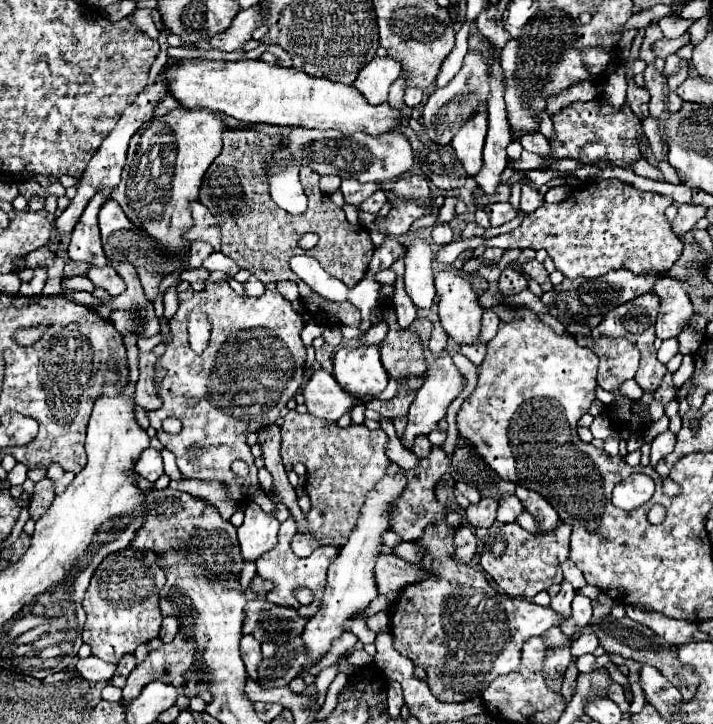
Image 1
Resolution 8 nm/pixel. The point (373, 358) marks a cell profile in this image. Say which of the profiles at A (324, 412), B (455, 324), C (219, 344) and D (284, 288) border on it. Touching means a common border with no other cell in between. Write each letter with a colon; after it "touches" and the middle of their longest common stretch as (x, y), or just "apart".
A: touches (343, 387)
B: apart
C: apart
D: apart

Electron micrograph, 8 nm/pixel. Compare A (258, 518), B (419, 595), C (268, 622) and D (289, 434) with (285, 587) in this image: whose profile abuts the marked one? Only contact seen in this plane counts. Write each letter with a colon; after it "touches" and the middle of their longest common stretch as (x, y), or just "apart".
A: touches (273, 547)
B: apart
C: touches (287, 605)
D: touches (312, 552)

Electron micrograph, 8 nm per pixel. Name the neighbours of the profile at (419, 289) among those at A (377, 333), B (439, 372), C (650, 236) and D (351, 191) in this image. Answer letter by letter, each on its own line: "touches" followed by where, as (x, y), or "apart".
A: apart
B: apart
C: touches (435, 255)
D: apart

